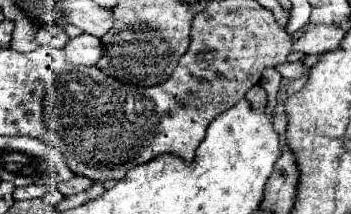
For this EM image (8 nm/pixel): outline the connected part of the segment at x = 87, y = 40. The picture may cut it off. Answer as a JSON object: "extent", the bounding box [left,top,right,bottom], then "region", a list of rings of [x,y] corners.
{"extent":[65,35,103,67],"region":[[[79,35],[69,39],[69,43],[65,45],[65,55],[67,55],[67,61],[73,65],[91,67],[101,59],[103,45],[93,35]]]}

